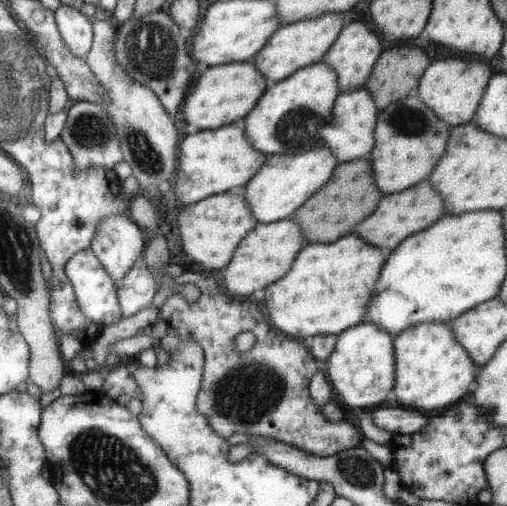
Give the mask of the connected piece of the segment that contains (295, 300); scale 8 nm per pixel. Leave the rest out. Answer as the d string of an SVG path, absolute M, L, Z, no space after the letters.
M347 234L337 242L311 244L311 246L307 246L307 250L303 248L297 254L297 258L293 261L293 266L287 274L271 283L271 286L265 290L263 310L275 328L279 328L291 336L305 336L303 339L308 340L316 335L340 335L348 328L365 322L367 303L373 298L375 283L379 279L381 266L385 264L388 253L385 250L385 254L381 254L381 248L363 244L361 238L347 236Z

